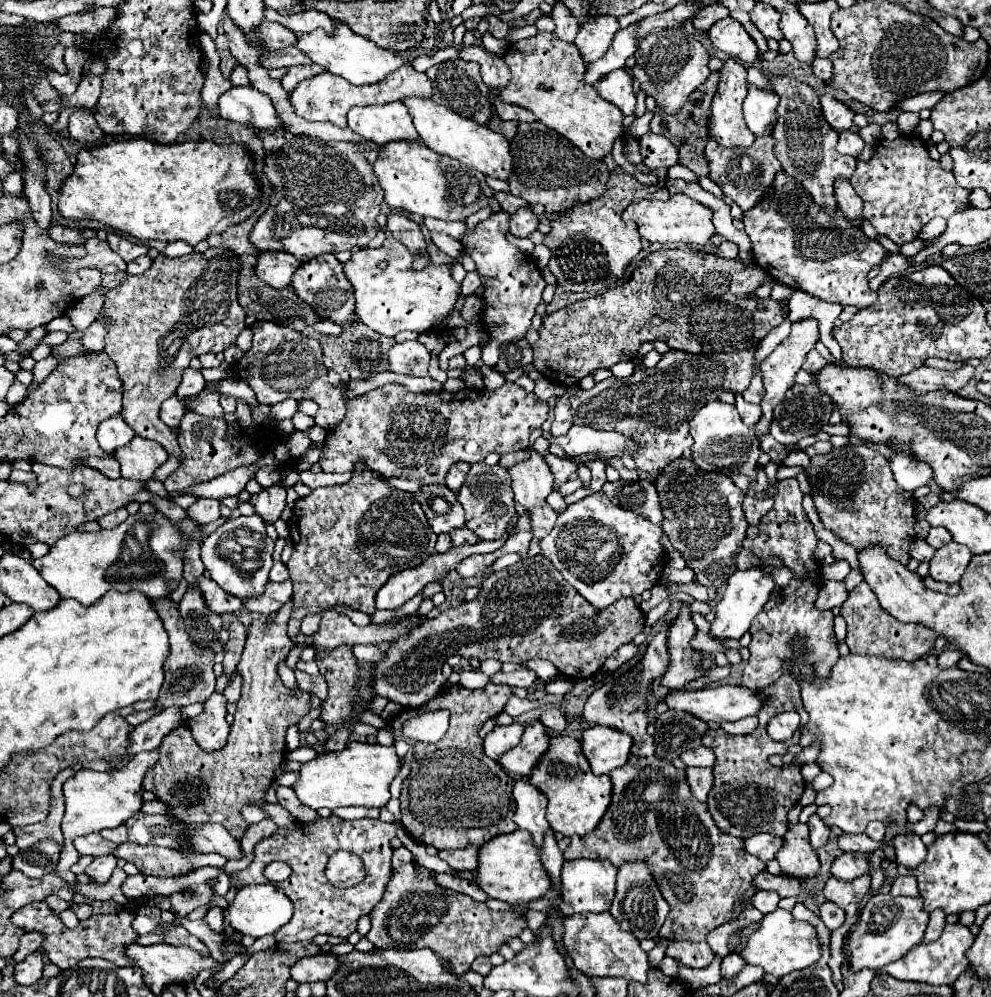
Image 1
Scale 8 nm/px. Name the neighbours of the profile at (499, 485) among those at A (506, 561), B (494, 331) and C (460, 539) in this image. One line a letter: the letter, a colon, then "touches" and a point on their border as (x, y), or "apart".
A: apart
B: apart
C: touches (473, 532)

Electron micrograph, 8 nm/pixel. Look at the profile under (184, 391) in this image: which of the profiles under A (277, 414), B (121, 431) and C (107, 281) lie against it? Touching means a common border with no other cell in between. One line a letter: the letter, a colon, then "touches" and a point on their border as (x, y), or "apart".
A: apart
B: apart
C: apart

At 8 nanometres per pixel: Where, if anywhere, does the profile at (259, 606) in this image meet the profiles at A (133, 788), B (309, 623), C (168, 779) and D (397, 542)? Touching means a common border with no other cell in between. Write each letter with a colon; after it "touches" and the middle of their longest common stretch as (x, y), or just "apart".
A: apart
B: apart
C: touches (282, 606)
D: touches (292, 589)

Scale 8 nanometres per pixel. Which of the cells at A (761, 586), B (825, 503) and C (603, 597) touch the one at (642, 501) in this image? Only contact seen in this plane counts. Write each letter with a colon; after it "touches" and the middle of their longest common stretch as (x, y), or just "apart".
A: apart
B: apart
C: touches (628, 509)

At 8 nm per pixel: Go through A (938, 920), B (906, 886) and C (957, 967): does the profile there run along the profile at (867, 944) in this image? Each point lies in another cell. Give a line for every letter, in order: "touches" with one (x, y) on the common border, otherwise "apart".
A: touches (926, 927)
B: touches (903, 895)
C: touches (902, 957)

